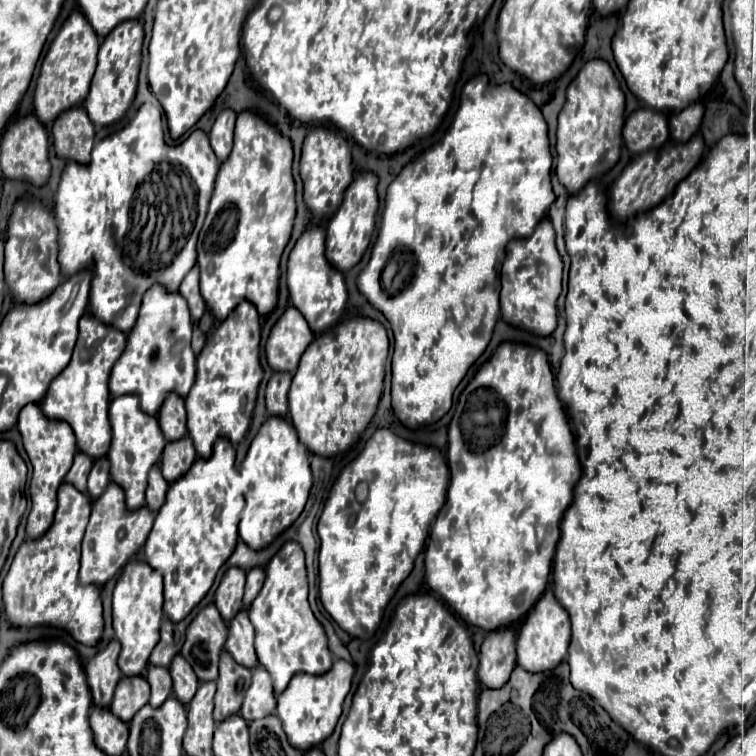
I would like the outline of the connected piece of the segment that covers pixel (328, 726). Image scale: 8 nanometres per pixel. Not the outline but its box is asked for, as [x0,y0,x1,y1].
[276,658,354,750]

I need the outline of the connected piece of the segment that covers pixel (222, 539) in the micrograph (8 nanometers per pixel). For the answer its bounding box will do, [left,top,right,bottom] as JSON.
[144,436,244,622]

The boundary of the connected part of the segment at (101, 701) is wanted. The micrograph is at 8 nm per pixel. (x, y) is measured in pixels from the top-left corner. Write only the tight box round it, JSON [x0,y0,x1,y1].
[84,640,122,706]

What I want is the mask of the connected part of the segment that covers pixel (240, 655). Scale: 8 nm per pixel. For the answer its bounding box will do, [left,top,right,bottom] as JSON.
[224,608,258,668]

